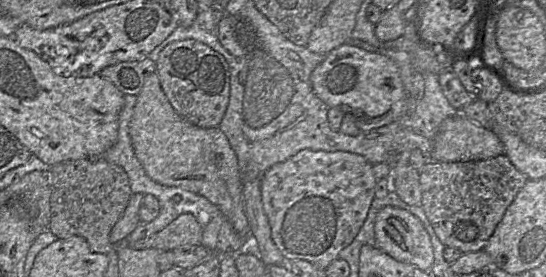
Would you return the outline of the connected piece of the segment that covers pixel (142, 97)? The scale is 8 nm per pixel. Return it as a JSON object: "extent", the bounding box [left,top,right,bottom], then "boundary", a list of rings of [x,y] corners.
{"extent":[129,72,250,237],"boundary":[[[156,72],[145,79],[142,90],[136,97],[129,134],[135,155],[148,176],[159,184],[181,187],[205,197],[219,208],[239,236],[249,237],[250,227],[245,215],[242,196],[243,173],[237,155],[226,135],[219,127],[200,128],[181,117],[166,97]]]}

